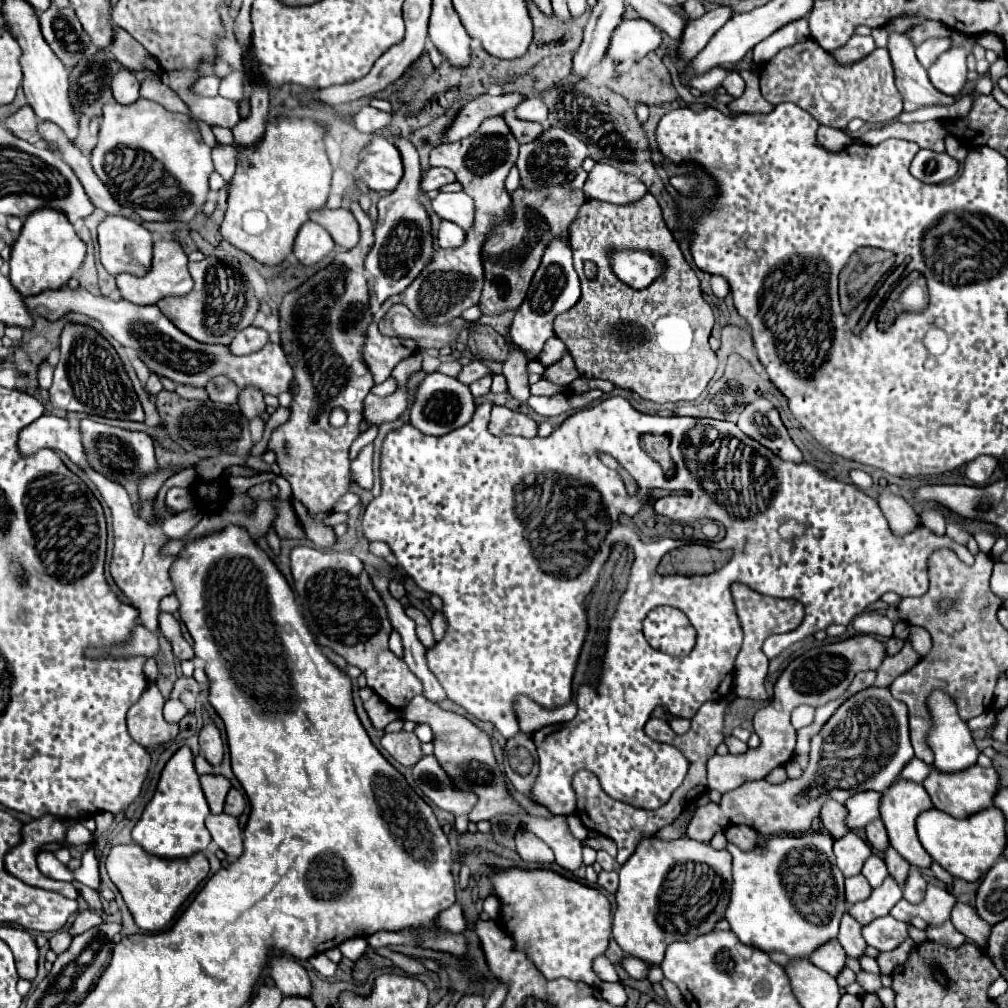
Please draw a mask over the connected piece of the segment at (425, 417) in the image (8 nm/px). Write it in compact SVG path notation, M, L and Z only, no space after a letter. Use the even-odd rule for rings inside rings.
M432 372L418 386L416 402L410 410L410 424L414 428L418 428L422 434L440 436L440 434L452 432L452 430L468 424L470 418L474 416L474 410L476 410L476 400L468 386L464 386L456 378L446 376L442 372ZM430 406L432 406L432 414L430 414Z

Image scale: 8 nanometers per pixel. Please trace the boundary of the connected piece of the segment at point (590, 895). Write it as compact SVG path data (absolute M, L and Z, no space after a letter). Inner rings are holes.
M488 866L484 876L492 884L492 890L500 900L498 926L502 928L504 934L508 934L514 940L514 946L534 962L534 966L542 972L546 980L568 978L574 982L584 982L594 988L600 986L600 978L596 976L596 972L592 972L592 960L608 950L612 930L612 904L600 888L588 886L574 878L566 878L550 868L528 870Z

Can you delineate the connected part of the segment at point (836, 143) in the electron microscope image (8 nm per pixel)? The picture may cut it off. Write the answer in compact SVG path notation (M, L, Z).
M820 126L818 128L818 144L824 148L832 148L832 152L838 152L840 148L844 148L846 144L850 144L850 136L844 134L842 130L834 130L828 126Z

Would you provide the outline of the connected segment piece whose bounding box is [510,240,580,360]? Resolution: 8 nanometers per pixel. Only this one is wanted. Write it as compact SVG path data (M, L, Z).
M554 240L548 244L548 248L542 256L540 268L536 270L536 274L532 278L524 304L516 310L514 322L510 326L512 342L516 346L520 346L530 356L530 360L538 358L538 354L544 346L544 340L554 336L554 330L552 330L554 318L558 314L570 310L578 302L578 298L580 298L580 280L572 268L572 250L568 244Z

